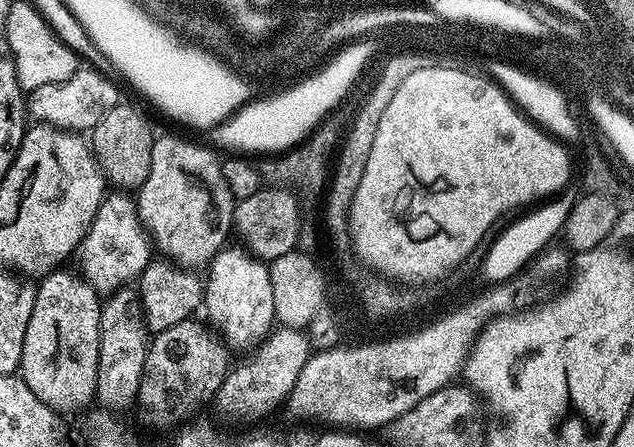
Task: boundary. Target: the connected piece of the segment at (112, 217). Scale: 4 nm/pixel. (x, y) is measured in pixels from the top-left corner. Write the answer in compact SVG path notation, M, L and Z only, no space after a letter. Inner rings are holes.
M109 193L91 221L91 229L85 234L79 248L83 261L82 270L98 293L112 293L118 287L132 284L151 262L151 236L137 212L137 200L129 193Z

